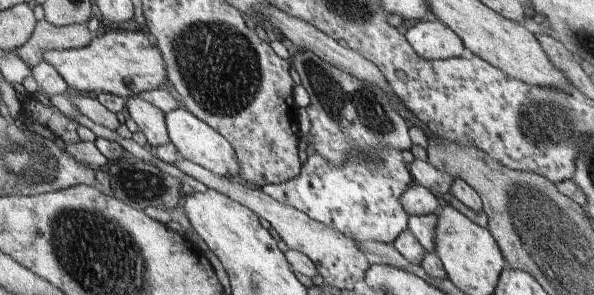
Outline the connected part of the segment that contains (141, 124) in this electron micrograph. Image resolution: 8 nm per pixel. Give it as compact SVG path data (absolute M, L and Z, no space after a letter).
M140 96L125 98L125 106L139 130L146 136L148 148L171 141L165 124L165 113Z

